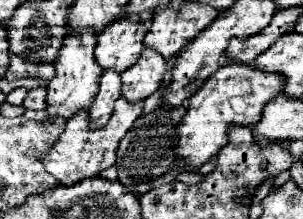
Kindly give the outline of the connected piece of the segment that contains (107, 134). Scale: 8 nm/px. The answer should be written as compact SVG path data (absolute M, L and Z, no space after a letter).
M121 97L115 103L115 111L113 111L107 127L97 129L97 131L87 129L87 119L89 119L87 111L77 113L73 119L67 121L65 131L61 133L57 143L51 147L47 157L41 157L43 167L47 169L47 173L51 173L57 179L59 185L75 185L75 183L79 183L83 179L97 177L101 171L105 171L107 167L111 167L115 163L117 145L123 139L123 135L131 129L135 119L141 115L141 111L143 111L143 101L129 103L129 101L125 101Z

